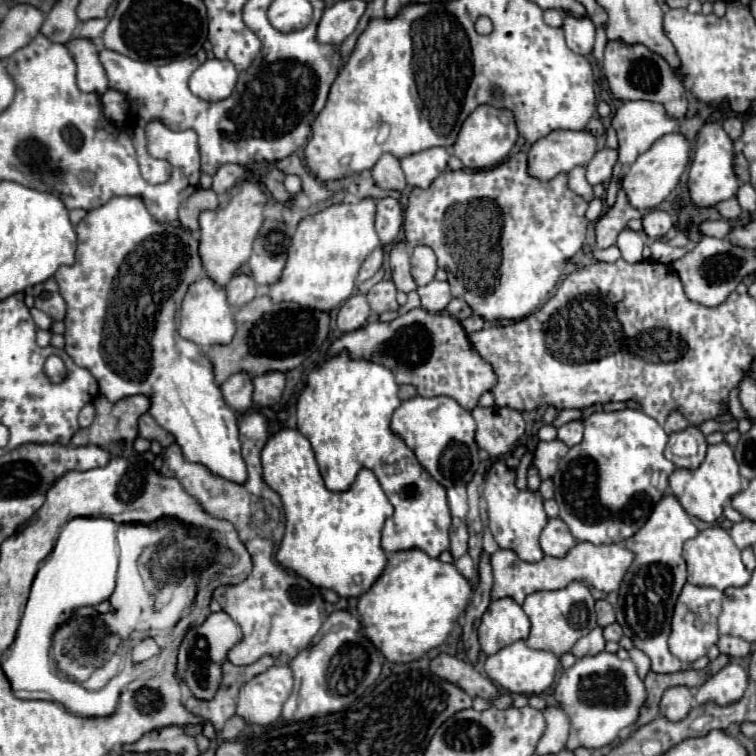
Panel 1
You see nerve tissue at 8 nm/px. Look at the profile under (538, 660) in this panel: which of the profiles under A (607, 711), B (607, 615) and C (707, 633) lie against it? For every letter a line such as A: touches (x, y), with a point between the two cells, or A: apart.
A: touches (556, 679)
B: apart
C: apart

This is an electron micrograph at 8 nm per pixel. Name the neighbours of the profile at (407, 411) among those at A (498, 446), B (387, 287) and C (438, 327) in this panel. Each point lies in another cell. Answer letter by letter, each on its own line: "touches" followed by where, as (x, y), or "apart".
A: touches (475, 429)
B: apart
C: touches (446, 395)

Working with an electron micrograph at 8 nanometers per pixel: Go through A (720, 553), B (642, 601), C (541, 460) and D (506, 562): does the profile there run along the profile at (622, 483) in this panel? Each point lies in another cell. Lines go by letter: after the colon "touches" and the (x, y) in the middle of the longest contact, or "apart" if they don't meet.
A: apart
B: touches (647, 519)
C: touches (559, 461)
D: touches (599, 544)

